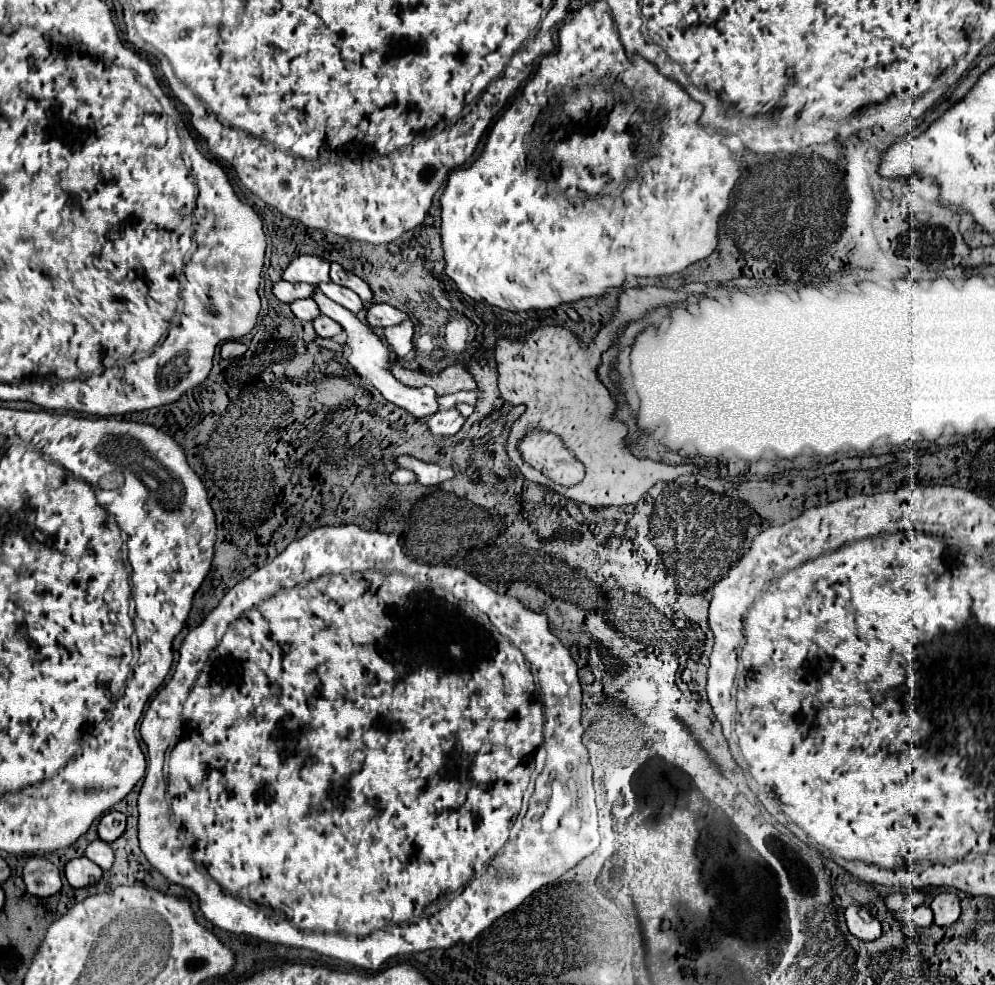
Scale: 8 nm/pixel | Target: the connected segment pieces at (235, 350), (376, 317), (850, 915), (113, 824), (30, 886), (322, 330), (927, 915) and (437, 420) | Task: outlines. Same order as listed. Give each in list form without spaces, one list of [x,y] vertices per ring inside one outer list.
[[[224,342],[222,348],[220,348],[220,356],[222,356],[224,360],[242,356],[244,352],[246,352],[246,344],[242,344],[242,342]]]
[[[374,304],[370,310],[368,310],[368,326],[370,328],[390,328],[390,326],[396,326],[396,324],[402,324],[404,320],[408,320],[408,316],[400,310],[396,310],[394,306],[388,306],[388,304]]]
[[[848,906],[846,908],[846,924],[848,924],[848,930],[860,940],[880,938],[880,930],[882,930],[880,922],[864,906]]]
[[[116,810],[104,814],[98,824],[98,836],[104,842],[114,842],[124,834],[124,830],[126,830],[126,816]]]
[[[44,858],[28,860],[28,864],[22,870],[22,880],[26,884],[26,890],[32,896],[40,896],[40,898],[56,894],[62,886],[58,868]]]
[[[318,316],[318,320],[314,320],[314,328],[316,328],[316,334],[322,338],[332,338],[342,332],[342,326],[328,316]]]
[[[918,906],[914,910],[908,912],[908,920],[918,926],[918,928],[924,928],[924,926],[930,926],[934,922],[934,914],[928,906]]]
[[[456,408],[444,410],[444,412],[438,410],[434,416],[428,418],[428,428],[432,434],[438,434],[438,436],[454,436],[462,428],[464,420],[466,418]]]

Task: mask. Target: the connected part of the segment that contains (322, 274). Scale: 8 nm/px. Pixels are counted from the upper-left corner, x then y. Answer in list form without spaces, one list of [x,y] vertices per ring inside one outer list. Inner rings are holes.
[[[298,256],[290,262],[282,278],[288,282],[320,284],[320,282],[330,282],[328,272],[330,272],[330,262],[318,256]]]

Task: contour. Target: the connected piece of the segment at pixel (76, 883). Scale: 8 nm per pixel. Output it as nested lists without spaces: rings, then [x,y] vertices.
[[[86,856],[70,860],[64,868],[64,876],[72,888],[86,888],[90,884],[96,884],[102,876],[102,870],[90,862]]]

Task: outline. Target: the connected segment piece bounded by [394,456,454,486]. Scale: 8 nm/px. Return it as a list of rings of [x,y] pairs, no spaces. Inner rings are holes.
[[[398,456],[398,458],[394,458],[394,464],[398,464],[400,468],[406,468],[406,470],[412,470],[416,474],[418,482],[424,486],[436,486],[454,476],[452,468],[440,468],[438,464],[426,464],[412,456]]]

